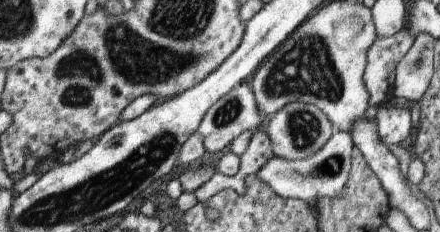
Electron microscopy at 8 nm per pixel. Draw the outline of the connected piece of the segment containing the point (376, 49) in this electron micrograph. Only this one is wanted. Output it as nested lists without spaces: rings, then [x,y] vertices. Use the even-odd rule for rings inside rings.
[[[405,25],[401,31],[398,31],[398,33],[393,34],[391,37],[380,38],[378,36],[374,43],[372,43],[370,50],[367,52],[367,65],[363,74],[365,87],[369,94],[369,105],[372,110],[390,101],[395,85],[397,66],[401,63],[404,55],[410,52],[414,41],[415,36],[410,33]]]

